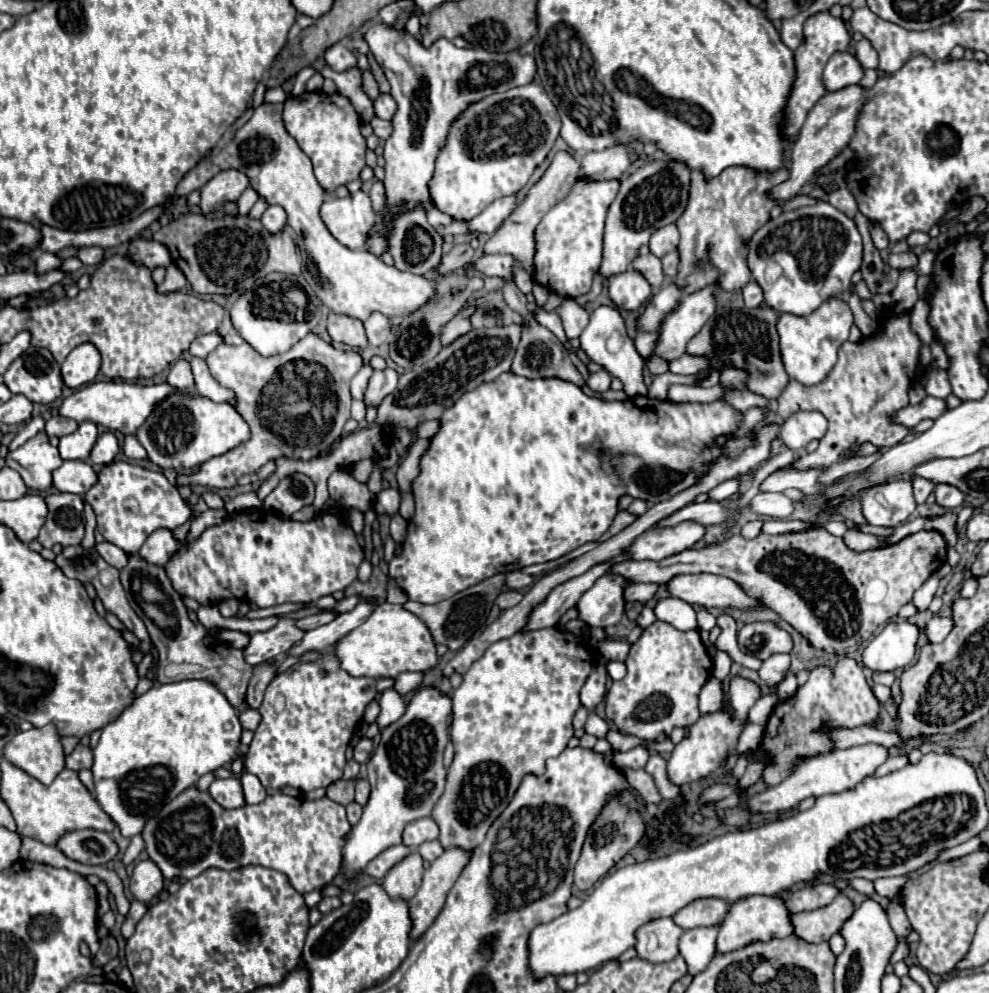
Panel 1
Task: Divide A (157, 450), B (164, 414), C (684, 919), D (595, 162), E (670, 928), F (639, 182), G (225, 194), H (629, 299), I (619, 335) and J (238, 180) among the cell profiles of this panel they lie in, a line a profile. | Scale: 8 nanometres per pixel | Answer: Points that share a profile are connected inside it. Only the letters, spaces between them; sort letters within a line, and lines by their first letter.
A B
C
D
E
F
G J
H
I

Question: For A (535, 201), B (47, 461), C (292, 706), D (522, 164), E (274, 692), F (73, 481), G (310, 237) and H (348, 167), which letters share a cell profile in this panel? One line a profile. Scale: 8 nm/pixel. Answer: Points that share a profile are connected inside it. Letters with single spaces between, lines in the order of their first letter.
A
B
C E
D
F
G
H

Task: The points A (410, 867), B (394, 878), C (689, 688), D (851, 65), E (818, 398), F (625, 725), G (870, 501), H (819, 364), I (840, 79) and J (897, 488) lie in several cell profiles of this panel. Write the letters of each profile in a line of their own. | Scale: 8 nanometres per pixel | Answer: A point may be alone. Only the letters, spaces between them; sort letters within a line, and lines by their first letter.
A B
C F
D I
E
G J
H

